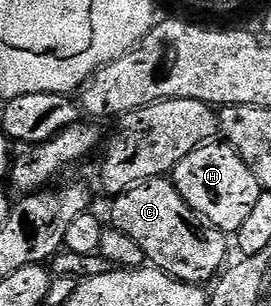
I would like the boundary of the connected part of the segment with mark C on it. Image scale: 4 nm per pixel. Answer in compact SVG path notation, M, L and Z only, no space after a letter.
M167 176L146 179L126 191L115 194L111 201L111 228L122 231L122 235L130 235L130 239L134 239L138 247L142 247L145 258L166 275L184 281L187 285L203 286L204 281L211 282L225 268L224 260L228 257L228 245L230 249L229 238L221 229L211 225L207 219L199 217L190 207L190 203L186 203L186 199L178 195L176 185Z

